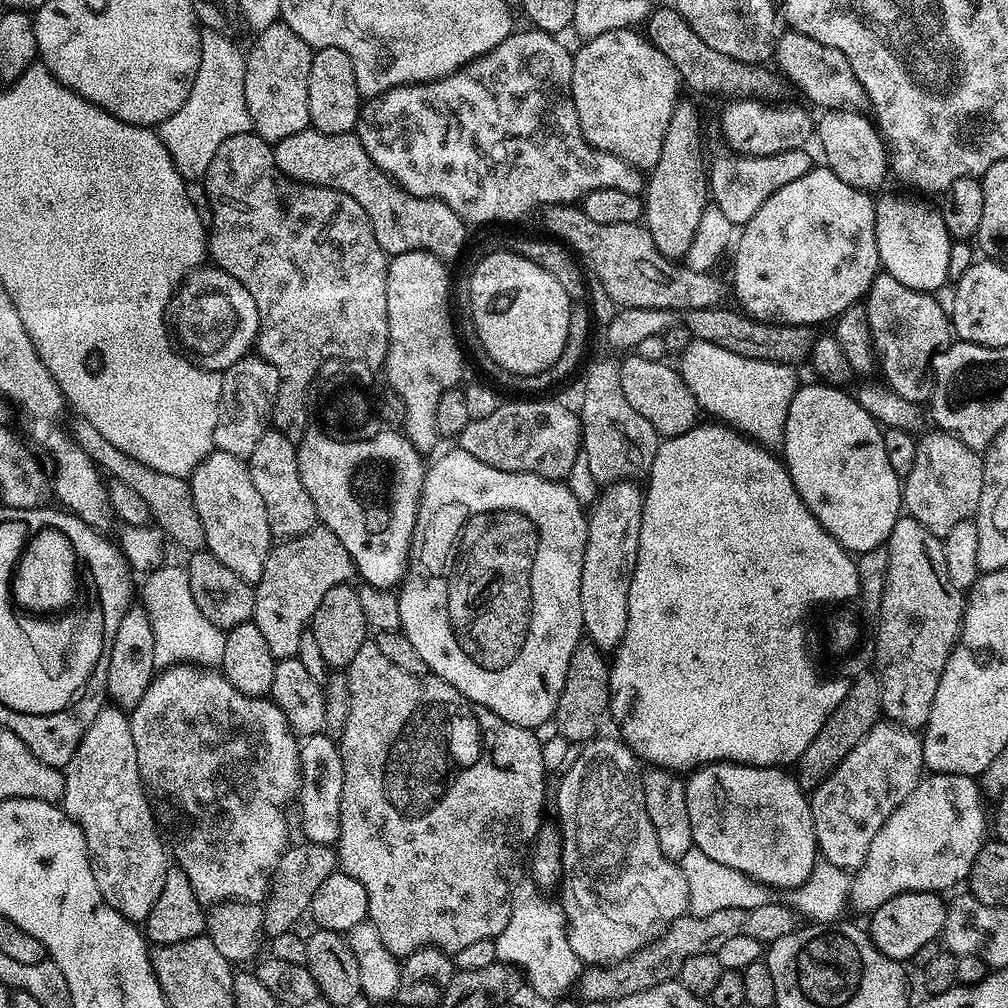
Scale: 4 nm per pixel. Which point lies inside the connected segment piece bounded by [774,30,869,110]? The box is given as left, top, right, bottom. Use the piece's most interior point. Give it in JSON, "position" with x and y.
{"position":[825,75]}

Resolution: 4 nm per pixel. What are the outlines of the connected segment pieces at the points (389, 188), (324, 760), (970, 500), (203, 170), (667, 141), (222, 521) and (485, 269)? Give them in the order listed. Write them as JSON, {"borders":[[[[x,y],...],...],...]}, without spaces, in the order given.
{"borders":[[[[305,130],[276,142],[272,153],[276,169],[280,171],[281,176],[289,181],[313,188],[333,188],[354,198],[354,202],[358,202],[358,206],[362,206],[362,210],[366,210],[374,234],[378,238],[378,246],[382,246],[382,250],[388,253],[389,257],[403,252],[429,252],[445,262],[459,258],[460,251],[464,248],[464,239],[467,238],[469,232],[460,216],[454,214],[454,210],[450,210],[450,206],[446,206],[440,200],[422,200],[401,190],[398,184],[389,180],[376,167],[355,135],[343,132],[337,136],[331,136],[315,130]]],[[[328,734],[305,736],[300,744],[300,828],[304,831],[303,839],[313,844],[335,845],[340,838],[340,803],[342,802],[342,782],[344,781],[345,757],[340,757],[334,741]]],[[[925,431],[919,437],[916,461],[902,480],[902,508],[931,532],[943,534],[958,526],[958,522],[975,517],[982,498],[984,461],[977,449],[966,446],[952,432],[935,431]]],[[[208,30],[200,33],[200,49],[202,58],[198,74],[186,102],[182,102],[182,106],[178,106],[178,110],[158,126],[160,141],[166,146],[176,169],[188,182],[203,181],[218,146],[222,146],[226,138],[253,131],[246,98],[245,53],[239,52],[226,37]]],[[[684,102],[672,111],[670,126],[662,142],[662,154],[646,176],[643,223],[654,238],[654,246],[672,262],[685,257],[703,210],[710,202],[710,172],[704,169],[704,148],[700,145],[700,116]]],[[[213,451],[192,471],[190,477],[194,506],[197,507],[198,518],[201,519],[202,529],[205,530],[207,551],[218,558],[218,562],[231,564],[234,571],[247,573],[247,568],[259,569],[266,562],[270,551],[272,531],[268,525],[266,502],[262,502],[262,494],[254,490],[254,482],[250,478],[245,461],[234,458],[225,452]]],[[[519,251],[512,252],[492,252],[489,256],[484,256],[476,264],[476,269],[472,272],[472,277],[466,280],[468,288],[467,307],[472,307],[472,324],[476,327],[476,336],[480,339],[480,344],[484,347],[484,352],[497,364],[500,368],[505,368],[505,373],[514,376],[532,376],[536,372],[545,372],[550,365],[558,358],[558,354],[562,354],[562,350],[566,346],[566,334],[570,326],[570,314],[574,307],[572,299],[566,296],[566,291],[562,290],[561,283],[557,279],[552,278],[550,274],[546,274],[540,266],[534,262],[530,262],[526,257],[521,256]]]]}

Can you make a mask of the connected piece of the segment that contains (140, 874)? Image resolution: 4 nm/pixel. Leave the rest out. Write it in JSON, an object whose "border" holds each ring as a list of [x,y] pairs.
{"border":[[[115,706],[104,708],[96,716],[96,721],[87,725],[88,732],[80,743],[78,765],[80,764],[80,788],[85,792],[84,801],[74,811],[74,819],[80,825],[86,838],[88,854],[92,857],[92,869],[98,882],[102,898],[118,914],[127,920],[143,922],[148,919],[162,886],[166,886],[166,874],[170,870],[170,852],[164,849],[160,836],[156,833],[156,820],[148,805],[149,793],[138,770],[138,750],[134,750],[134,734],[130,734],[128,716]]]}

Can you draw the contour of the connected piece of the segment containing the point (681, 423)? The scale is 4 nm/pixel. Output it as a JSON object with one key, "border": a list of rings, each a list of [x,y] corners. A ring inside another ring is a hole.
{"border":[[[629,354],[625,360],[619,361],[622,391],[630,405],[654,426],[656,433],[661,437],[686,434],[691,428],[697,427],[696,415],[702,412],[697,403],[695,394],[686,386],[675,367],[668,362],[659,360],[650,362],[638,355]]]}

